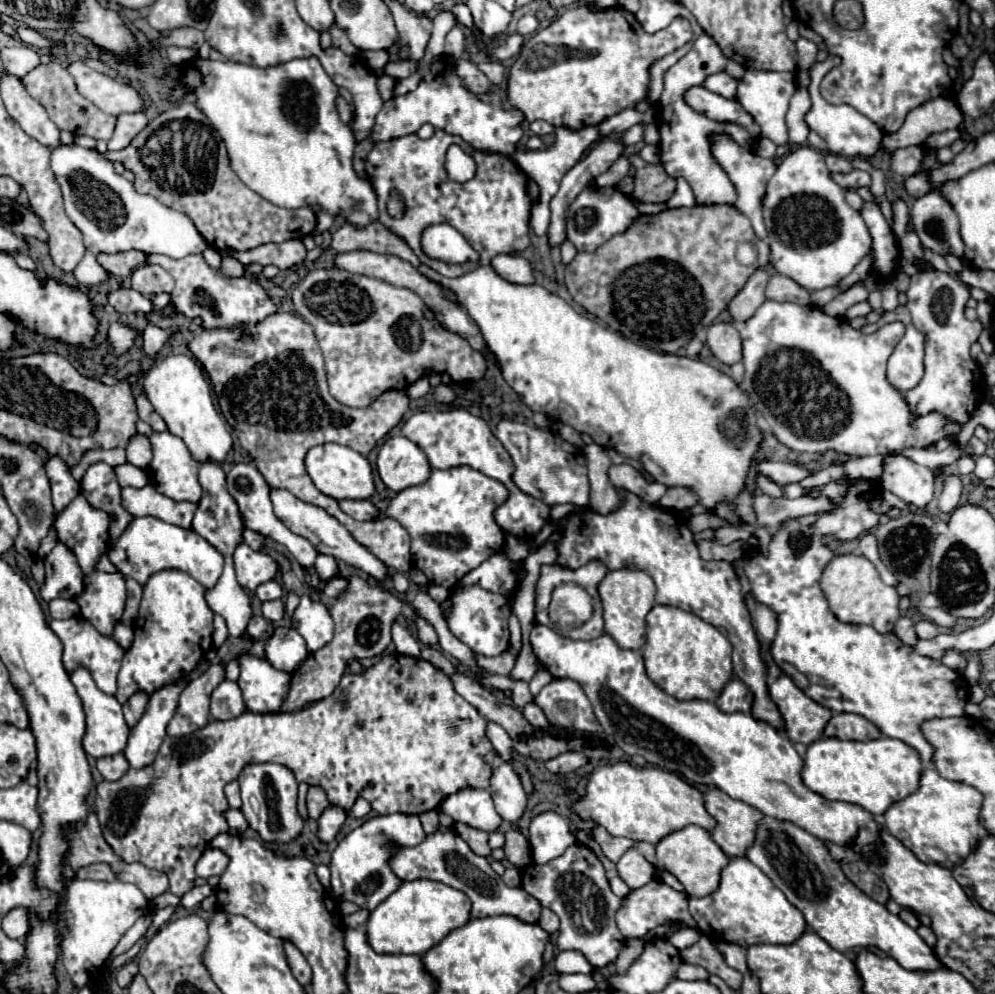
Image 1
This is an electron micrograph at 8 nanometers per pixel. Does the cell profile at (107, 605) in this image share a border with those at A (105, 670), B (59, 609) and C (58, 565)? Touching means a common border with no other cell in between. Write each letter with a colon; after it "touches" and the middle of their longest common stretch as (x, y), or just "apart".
A: touches (93, 626)
B: touches (78, 606)
C: touches (83, 588)

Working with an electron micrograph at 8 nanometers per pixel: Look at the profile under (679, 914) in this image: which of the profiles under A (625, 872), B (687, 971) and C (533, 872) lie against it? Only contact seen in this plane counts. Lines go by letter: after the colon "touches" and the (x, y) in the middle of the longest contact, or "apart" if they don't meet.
A: touches (643, 885)
B: apart
C: touches (616, 923)

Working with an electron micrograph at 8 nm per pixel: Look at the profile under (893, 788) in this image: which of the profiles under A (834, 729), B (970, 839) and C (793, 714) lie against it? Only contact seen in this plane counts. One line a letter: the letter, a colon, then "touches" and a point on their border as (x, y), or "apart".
A: touches (851, 739)
B: touches (907, 796)
C: touches (814, 741)

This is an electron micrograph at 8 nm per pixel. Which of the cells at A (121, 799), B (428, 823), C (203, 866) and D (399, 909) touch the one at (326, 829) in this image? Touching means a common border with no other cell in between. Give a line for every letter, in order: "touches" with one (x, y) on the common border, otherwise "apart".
A: touches (339, 806)
B: apart
C: apart
D: apart

